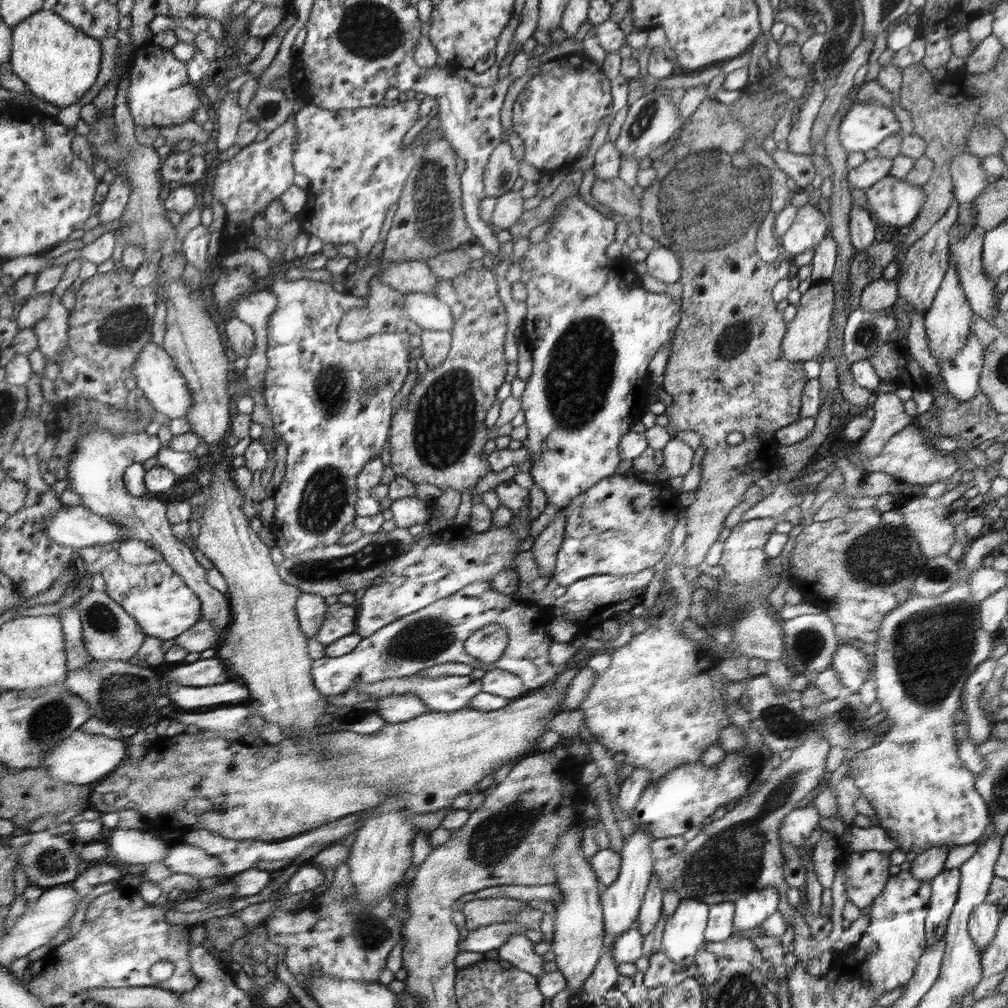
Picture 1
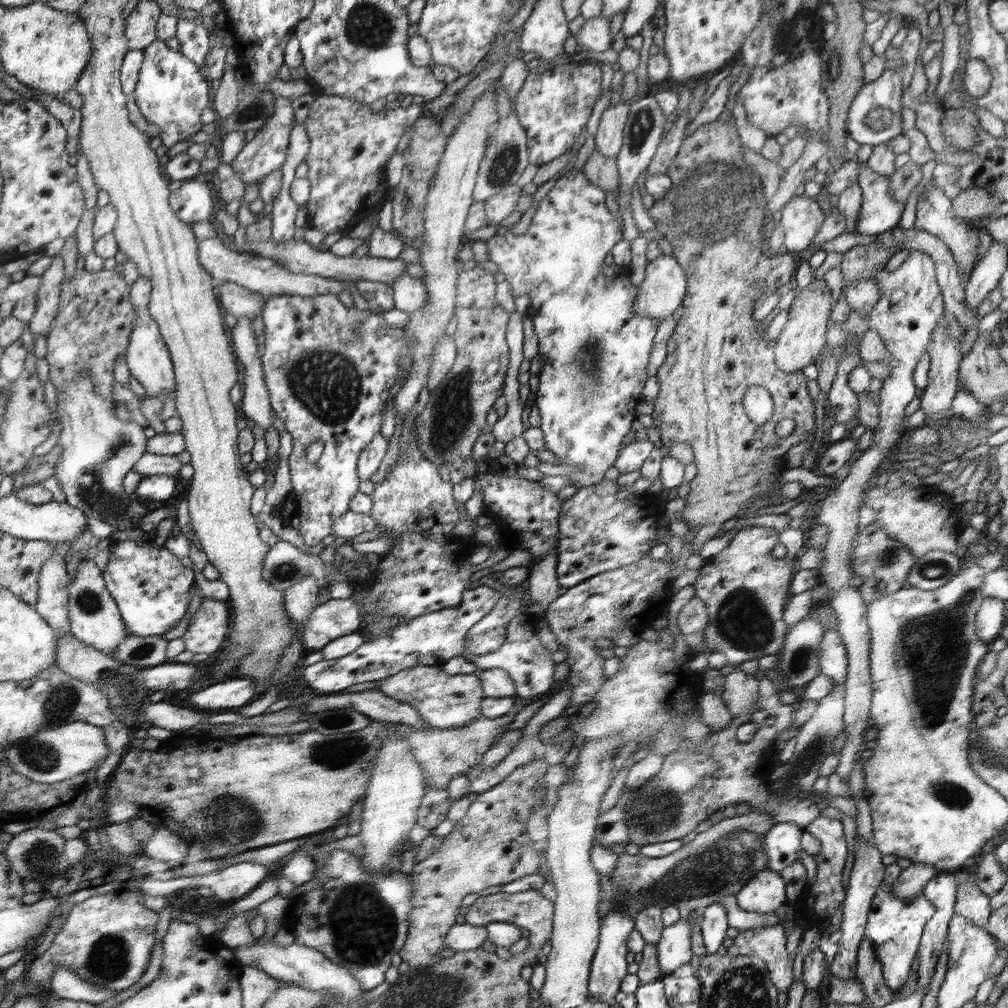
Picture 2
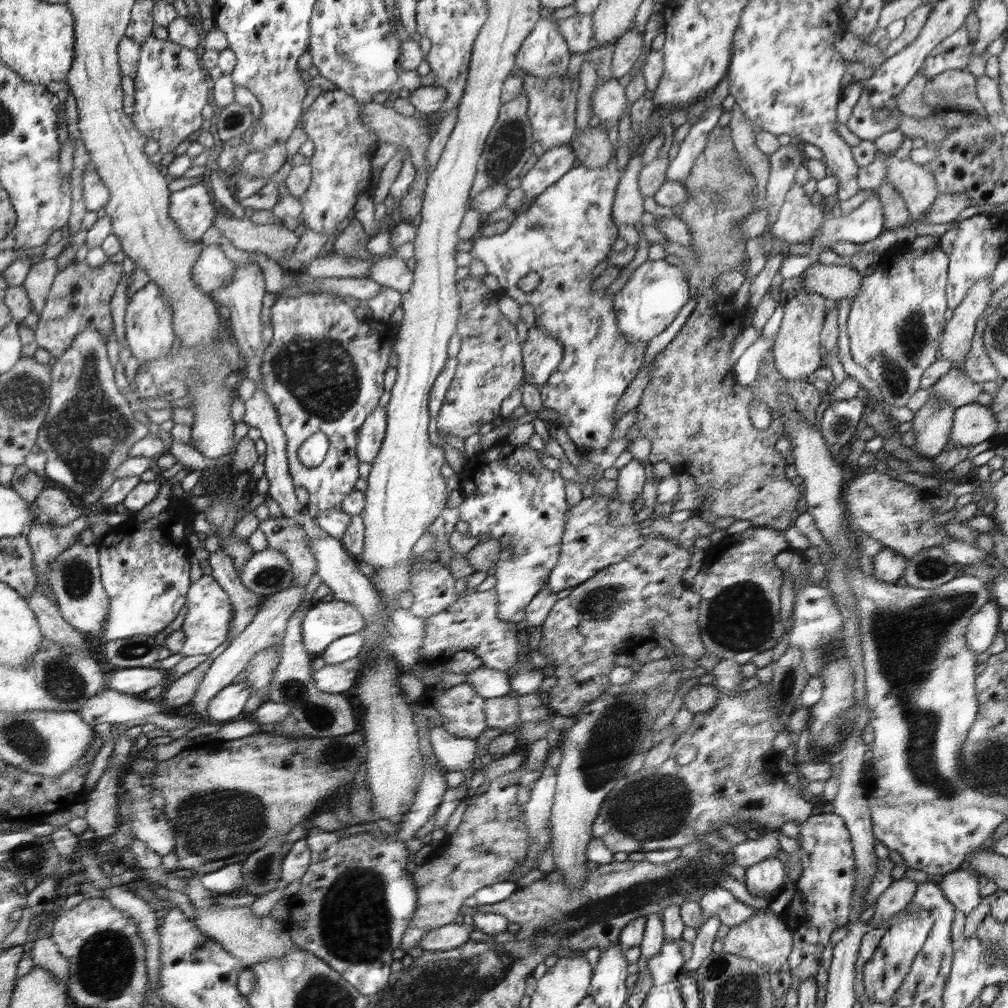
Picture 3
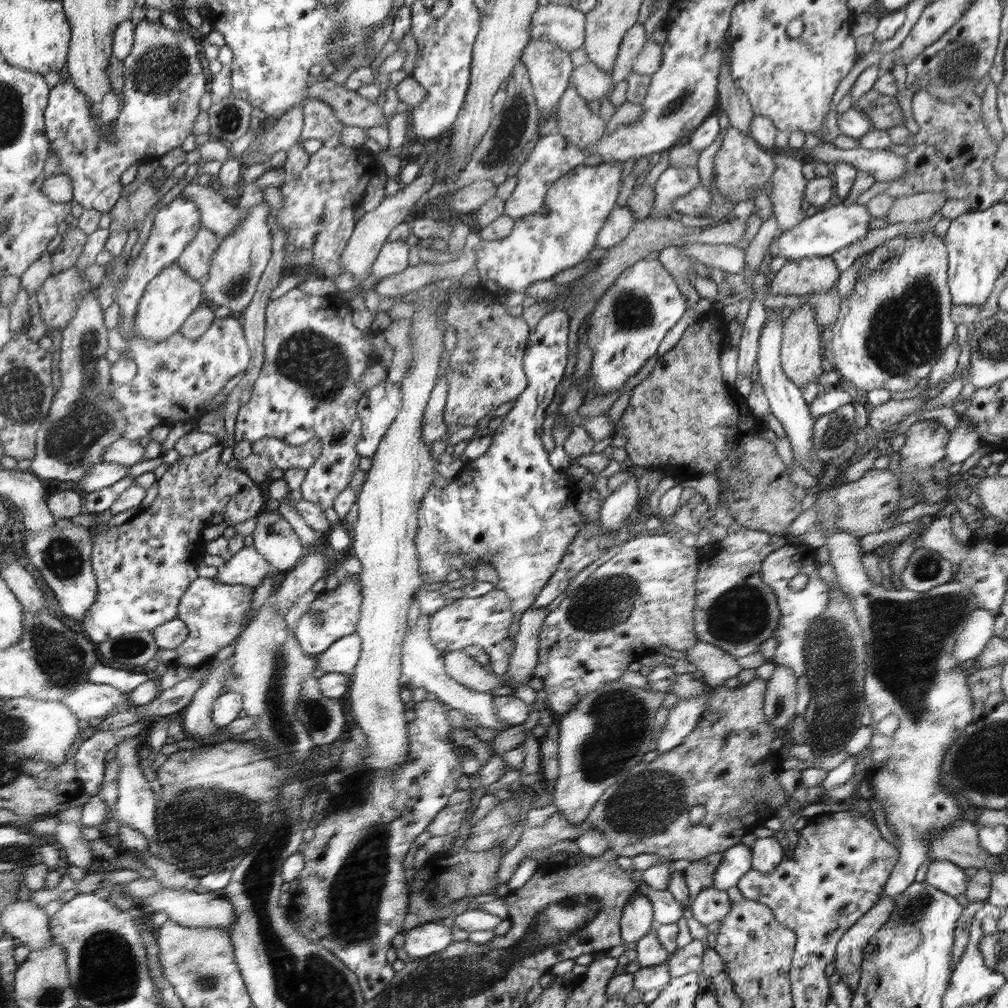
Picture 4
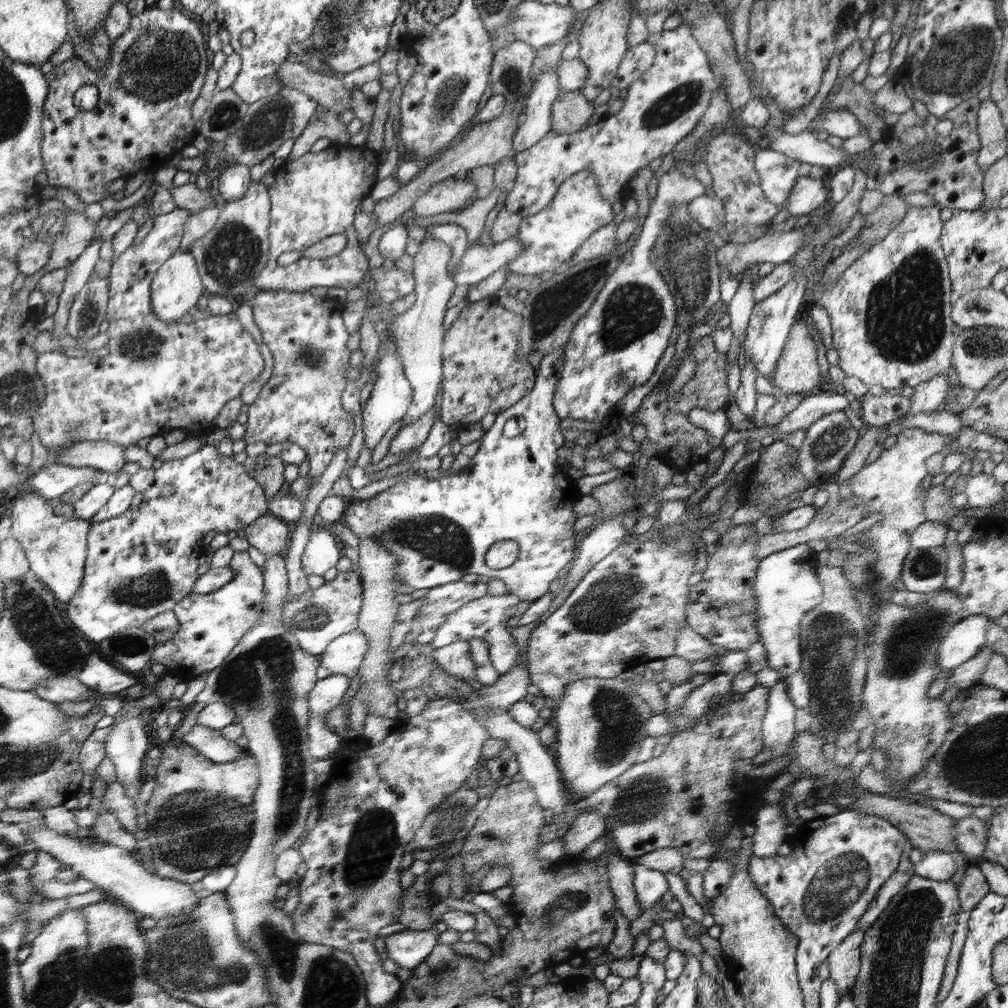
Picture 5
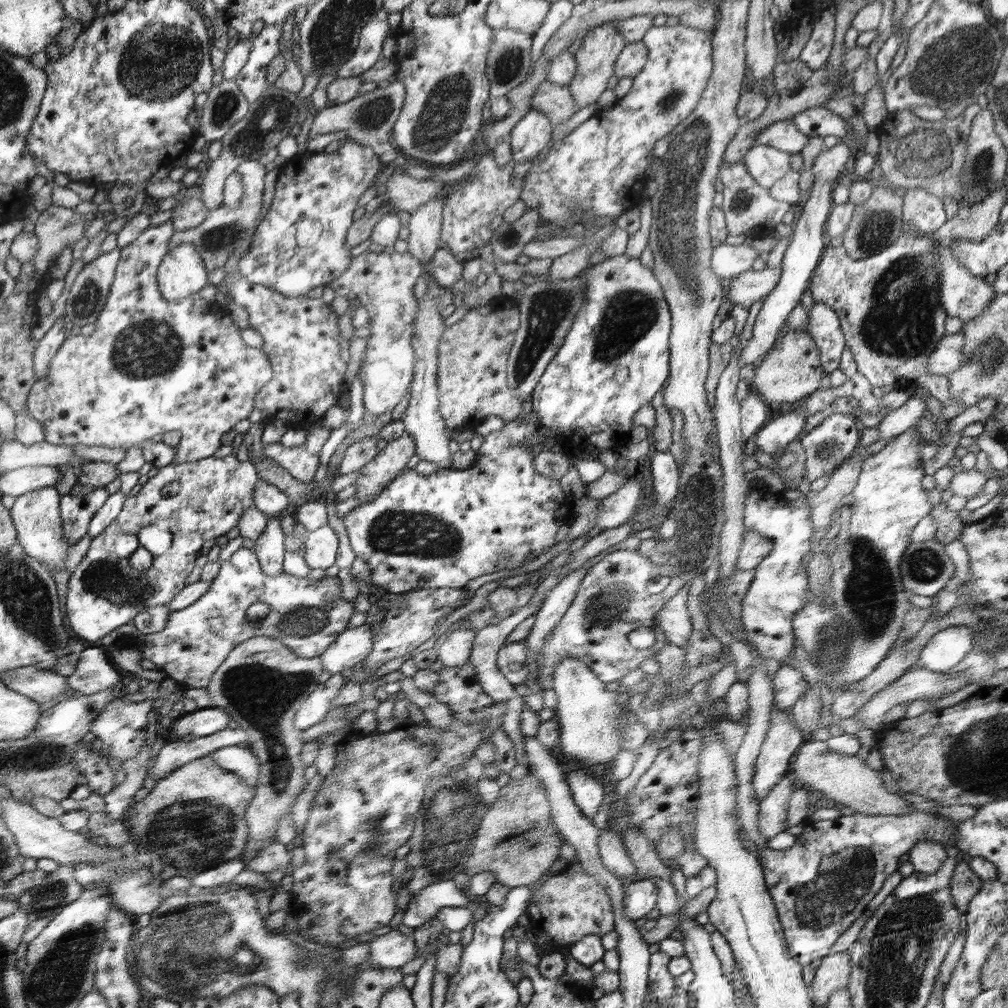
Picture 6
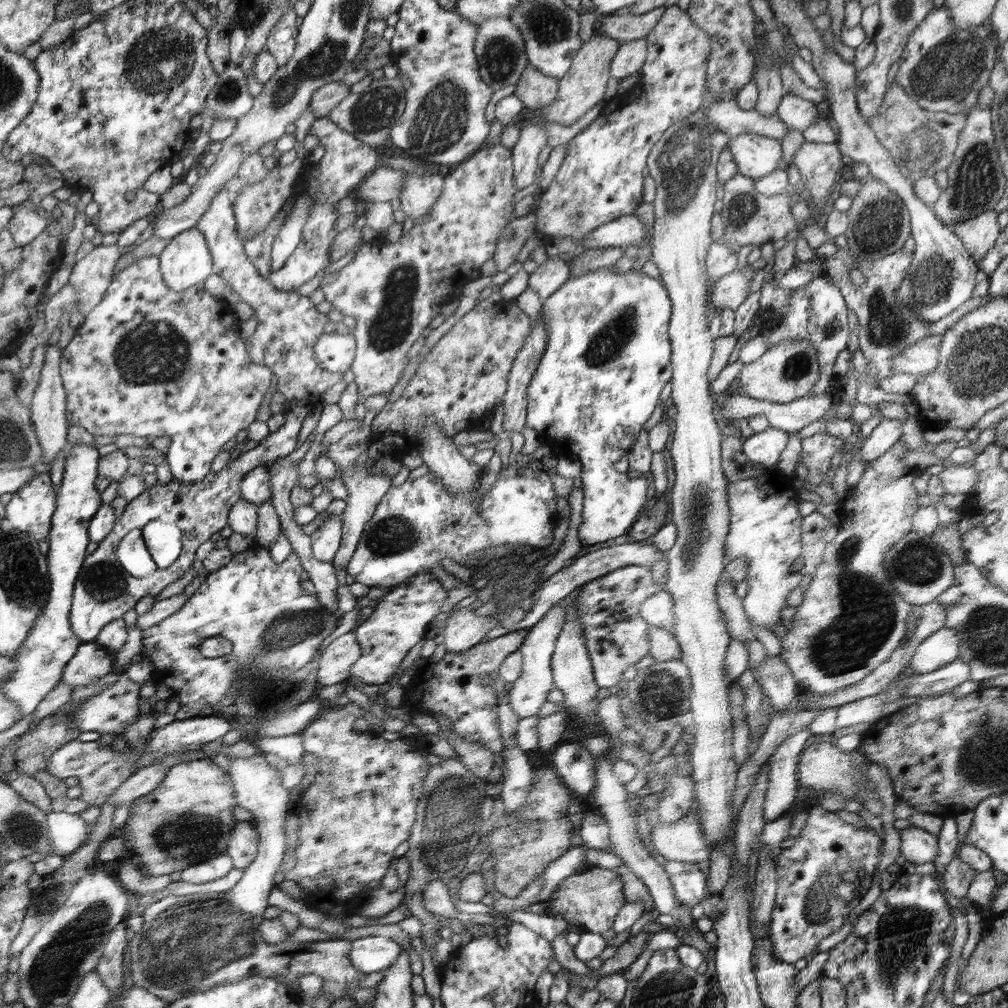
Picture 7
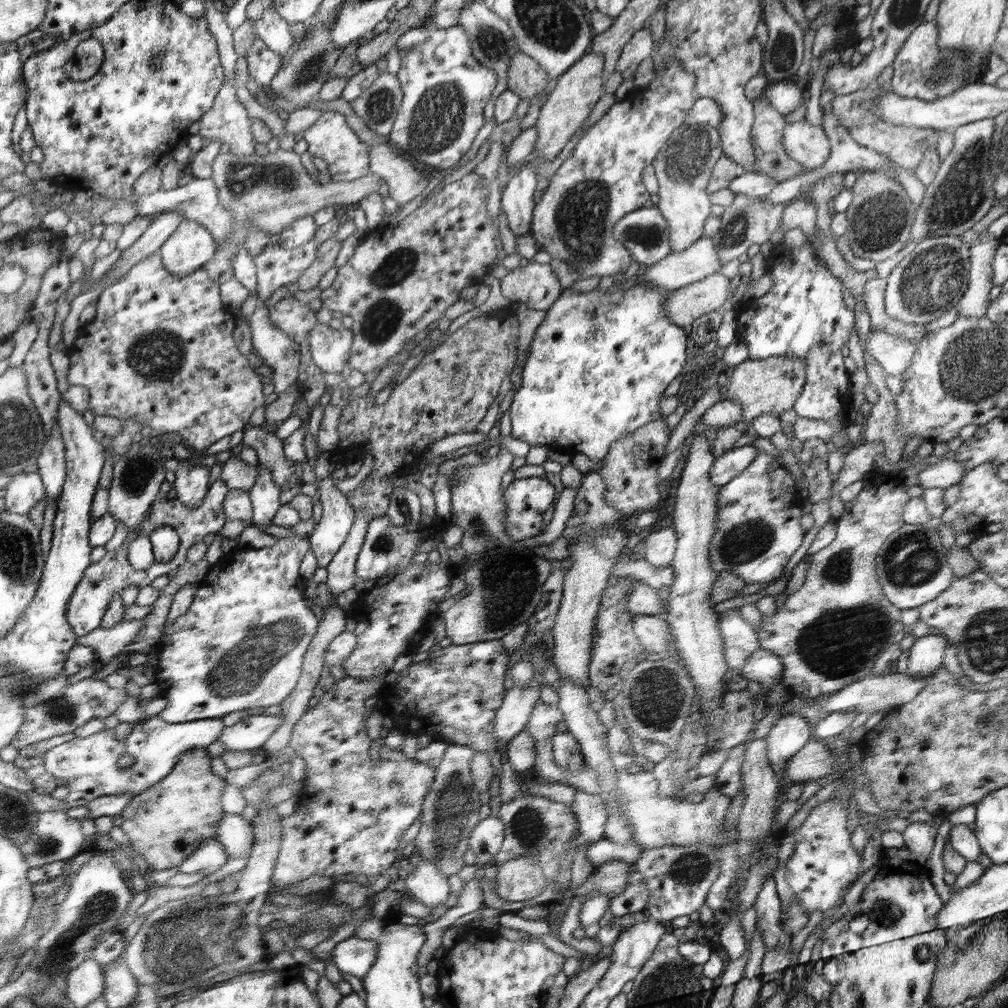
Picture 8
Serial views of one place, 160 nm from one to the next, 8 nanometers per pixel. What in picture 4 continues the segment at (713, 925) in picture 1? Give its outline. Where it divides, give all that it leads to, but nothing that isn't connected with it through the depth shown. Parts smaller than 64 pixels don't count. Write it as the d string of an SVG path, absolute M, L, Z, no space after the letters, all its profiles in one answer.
M694 939L683 948L677 947L674 952L668 955L671 978L700 972L706 949L707 942L700 939Z

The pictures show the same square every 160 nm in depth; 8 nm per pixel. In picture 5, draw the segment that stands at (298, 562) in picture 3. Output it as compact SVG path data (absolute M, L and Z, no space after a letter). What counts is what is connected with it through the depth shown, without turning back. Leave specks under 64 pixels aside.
M268 512L244 529L245 538L250 547L256 548L266 557L284 555L288 549L291 527L292 524L276 518Z

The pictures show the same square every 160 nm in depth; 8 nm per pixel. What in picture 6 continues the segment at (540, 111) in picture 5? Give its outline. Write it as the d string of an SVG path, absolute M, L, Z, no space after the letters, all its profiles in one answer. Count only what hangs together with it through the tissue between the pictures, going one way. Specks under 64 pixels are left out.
M531 109L509 135L513 161L532 162L541 156L551 141L553 128L550 120L542 112Z

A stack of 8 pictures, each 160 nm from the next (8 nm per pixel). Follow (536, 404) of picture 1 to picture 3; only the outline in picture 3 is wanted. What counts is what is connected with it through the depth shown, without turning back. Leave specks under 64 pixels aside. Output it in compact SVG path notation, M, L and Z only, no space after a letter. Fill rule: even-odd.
M614 156L602 168L572 166L560 181L538 196L527 212L520 214L506 232L489 237L476 236L472 240L473 247L470 251L472 258L484 262L487 274L496 276L504 294L511 296L519 305L532 304L537 324L544 326L548 334L554 334L560 339L565 348L564 360L549 381L539 388L540 396L544 409L558 412L556 423L565 431L570 442L577 450L587 450L588 454L596 450L600 452L612 442L612 432L618 422L615 408L644 364L647 346L647 342L631 343L622 334L614 306L615 295L609 294L606 287L593 289L597 278L592 270L606 261L607 256L612 253L612 244L618 240L616 223L612 220L612 200L616 198L620 182L616 162L617 158ZM529 272L538 273L541 283L531 292L523 292L516 284Z

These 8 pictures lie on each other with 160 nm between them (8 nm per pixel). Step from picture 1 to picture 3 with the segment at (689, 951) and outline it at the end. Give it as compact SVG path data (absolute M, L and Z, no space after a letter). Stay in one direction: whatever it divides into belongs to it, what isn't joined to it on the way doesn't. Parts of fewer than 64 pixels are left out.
M665 939L660 950L647 962L653 984L656 986L677 980L677 977L684 970L684 965L684 956L680 953L679 939L676 941Z

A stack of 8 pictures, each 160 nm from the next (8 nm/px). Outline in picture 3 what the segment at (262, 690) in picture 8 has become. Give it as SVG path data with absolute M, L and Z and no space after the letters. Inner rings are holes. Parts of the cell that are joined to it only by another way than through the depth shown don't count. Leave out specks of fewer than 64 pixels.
M203 575L200 580L193 583L193 586L190 586L189 602L186 606L188 614L181 628L185 635L185 642L178 653L183 657L212 654L229 638L230 618L233 617L233 604L229 592L226 592L212 575ZM319 601L304 616L301 625L302 643L308 652L320 656L340 638L359 634L365 629L365 618L352 603Z

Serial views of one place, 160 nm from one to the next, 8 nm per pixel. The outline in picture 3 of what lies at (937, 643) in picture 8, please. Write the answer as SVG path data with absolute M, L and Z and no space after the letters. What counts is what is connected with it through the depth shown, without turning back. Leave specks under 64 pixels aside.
M996 602L984 604L978 613L974 614L966 626L966 644L970 645L973 653L986 652L994 642L996 633L1000 631L1002 608Z

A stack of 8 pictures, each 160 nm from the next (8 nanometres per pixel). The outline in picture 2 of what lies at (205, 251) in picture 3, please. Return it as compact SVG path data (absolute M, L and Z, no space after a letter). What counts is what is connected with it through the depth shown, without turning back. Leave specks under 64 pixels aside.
M224 280L219 283L218 294L221 297L222 306L227 312L237 318L258 318L261 315L266 297L260 293L252 292L231 280Z

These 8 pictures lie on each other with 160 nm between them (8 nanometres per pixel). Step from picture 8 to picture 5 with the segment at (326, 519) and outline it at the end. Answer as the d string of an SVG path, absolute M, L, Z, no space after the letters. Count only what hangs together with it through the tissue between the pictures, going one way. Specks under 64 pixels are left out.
M319 527L313 530L302 556L302 570L307 577L323 576L335 568L344 556L341 541L330 528Z

